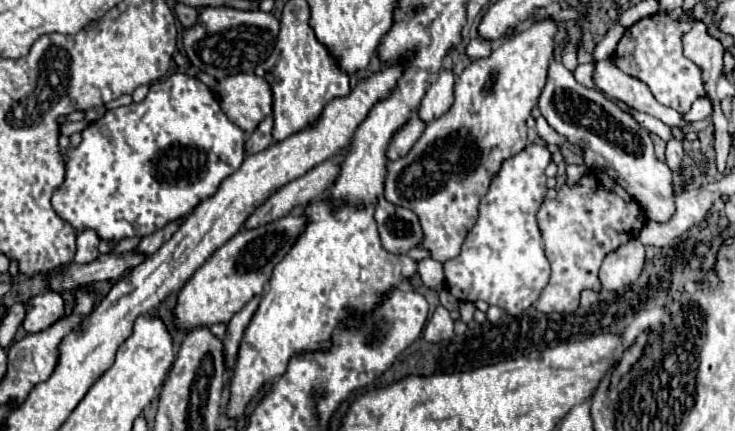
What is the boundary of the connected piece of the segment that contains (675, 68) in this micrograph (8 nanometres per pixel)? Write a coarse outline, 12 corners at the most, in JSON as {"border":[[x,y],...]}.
{"border":[[681,10],[627,28],[613,60],[657,102],[687,112],[705,96],[681,52]]}

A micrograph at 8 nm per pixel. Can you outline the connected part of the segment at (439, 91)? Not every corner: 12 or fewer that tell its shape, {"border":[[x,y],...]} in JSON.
{"border":[[441,70],[427,88],[417,114],[425,124],[453,104],[453,74]]}

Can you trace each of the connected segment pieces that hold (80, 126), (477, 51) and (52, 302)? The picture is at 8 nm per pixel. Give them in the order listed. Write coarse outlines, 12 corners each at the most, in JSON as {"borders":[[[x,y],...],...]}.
{"borders":[[[66,121],[61,124],[61,135],[82,132],[86,121]],[[475,38],[467,44],[467,56],[477,60],[491,52],[491,40]],[[47,292],[27,302],[25,332],[41,332],[65,312],[61,294]]]}

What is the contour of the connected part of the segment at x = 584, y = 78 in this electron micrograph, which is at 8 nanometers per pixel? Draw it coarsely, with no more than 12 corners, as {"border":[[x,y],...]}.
{"border":[[579,64],[575,80],[593,88],[593,64]]}

